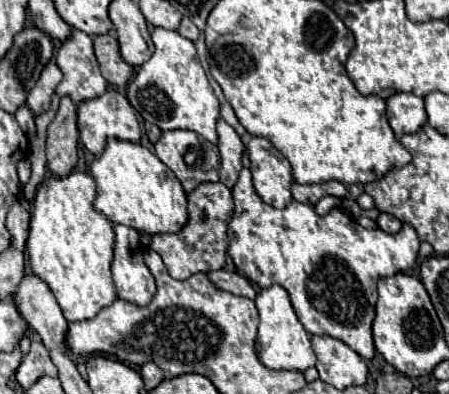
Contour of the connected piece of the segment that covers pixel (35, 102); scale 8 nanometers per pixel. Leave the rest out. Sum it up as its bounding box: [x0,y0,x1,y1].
[26,61,64,115]

